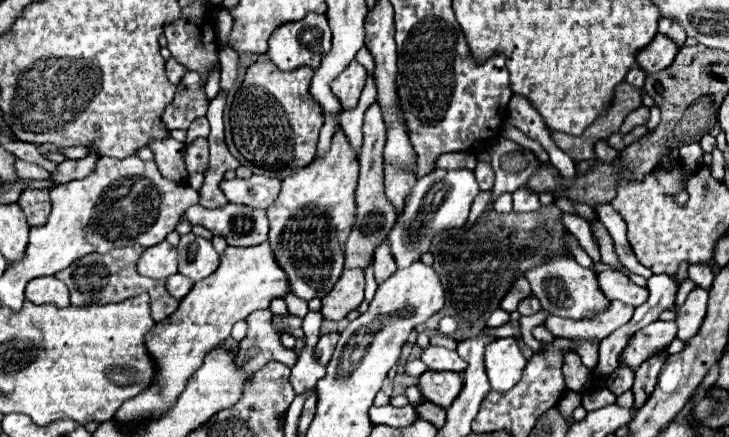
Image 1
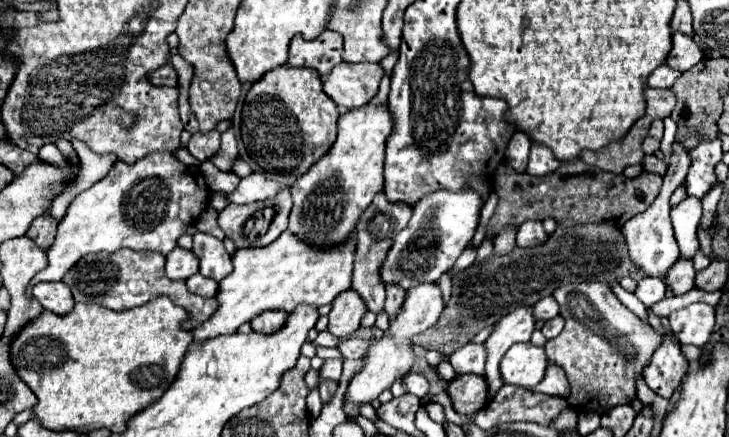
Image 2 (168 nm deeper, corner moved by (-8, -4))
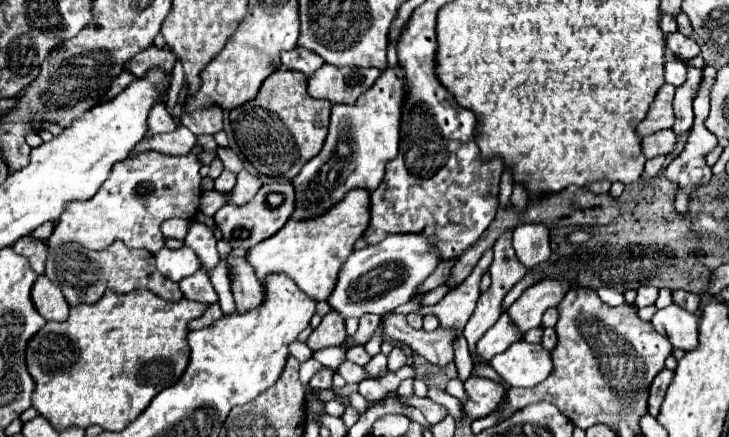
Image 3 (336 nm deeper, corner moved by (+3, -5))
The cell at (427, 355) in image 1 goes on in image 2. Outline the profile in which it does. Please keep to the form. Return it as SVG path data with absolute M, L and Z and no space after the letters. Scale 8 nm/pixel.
M466 344L448 356L448 362L456 374L482 374L484 372L484 348L482 344Z

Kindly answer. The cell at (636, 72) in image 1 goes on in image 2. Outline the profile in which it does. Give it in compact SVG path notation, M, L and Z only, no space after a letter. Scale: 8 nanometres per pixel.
M666 64L658 66L650 76L648 76L648 86L652 88L668 88L672 86L672 82L680 76L682 72L676 72L676 70L670 70Z

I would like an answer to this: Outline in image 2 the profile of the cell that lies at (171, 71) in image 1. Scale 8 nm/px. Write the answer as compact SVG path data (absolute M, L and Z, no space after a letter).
M172 64L162 66L160 70L152 72L152 82L162 84L162 86L178 86L178 74L176 74L176 68L174 68Z

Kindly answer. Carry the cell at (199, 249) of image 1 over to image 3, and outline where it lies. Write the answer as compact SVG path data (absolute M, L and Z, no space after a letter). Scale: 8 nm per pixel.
M191 219L187 235L185 235L183 241L185 241L185 245L189 245L199 255L205 271L213 269L219 263L217 247L215 247L217 241L213 237L213 231L205 223L201 223L197 219Z

